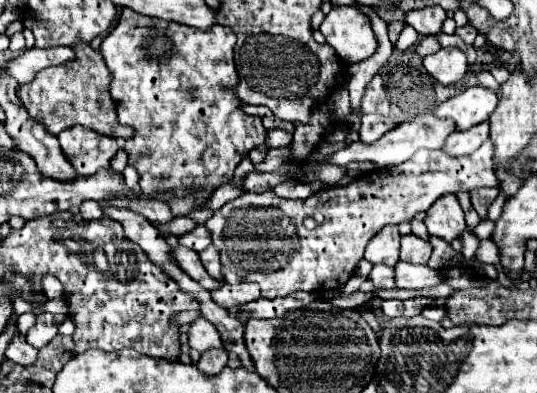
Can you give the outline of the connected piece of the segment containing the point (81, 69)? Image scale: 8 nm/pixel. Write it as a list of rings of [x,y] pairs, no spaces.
[[[87,43],[77,45],[75,61],[39,71],[31,83],[17,85],[17,95],[29,115],[39,119],[53,135],[59,135],[73,125],[83,125],[107,137],[131,139],[133,129],[117,123],[117,107],[113,97],[109,95],[109,69],[105,67],[101,53],[89,47],[85,49],[85,45]]]

